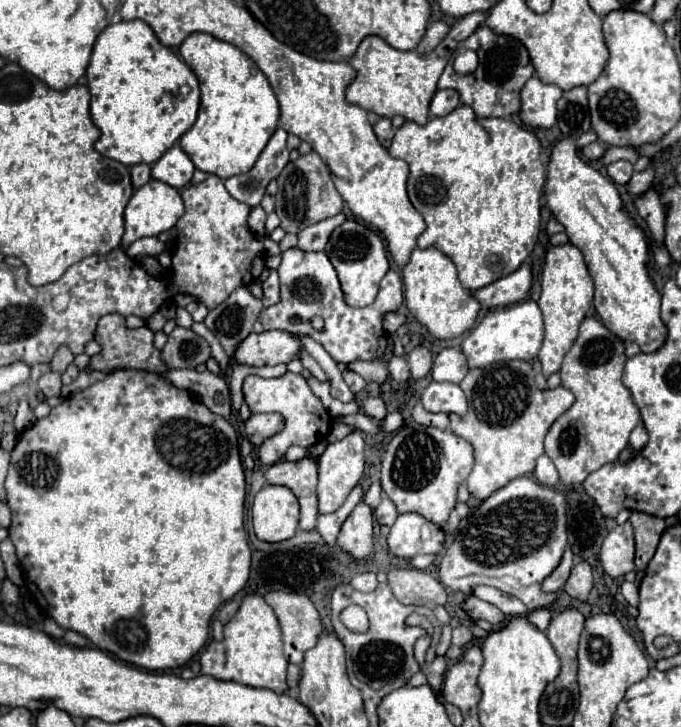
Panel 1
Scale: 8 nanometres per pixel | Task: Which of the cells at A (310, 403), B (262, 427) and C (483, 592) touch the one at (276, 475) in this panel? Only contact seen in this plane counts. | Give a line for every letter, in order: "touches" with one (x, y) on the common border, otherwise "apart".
A: touches (273, 463)
B: apart
C: apart

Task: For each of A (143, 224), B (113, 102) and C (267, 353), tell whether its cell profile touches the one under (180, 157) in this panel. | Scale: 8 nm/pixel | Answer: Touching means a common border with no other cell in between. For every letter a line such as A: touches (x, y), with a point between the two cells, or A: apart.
A: touches (167, 183)
B: touches (163, 153)
C: apart

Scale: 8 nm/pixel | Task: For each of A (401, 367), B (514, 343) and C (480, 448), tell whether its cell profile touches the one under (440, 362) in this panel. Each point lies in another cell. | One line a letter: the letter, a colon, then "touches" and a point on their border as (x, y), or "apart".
A: apart
B: touches (464, 355)
C: touches (464, 376)

